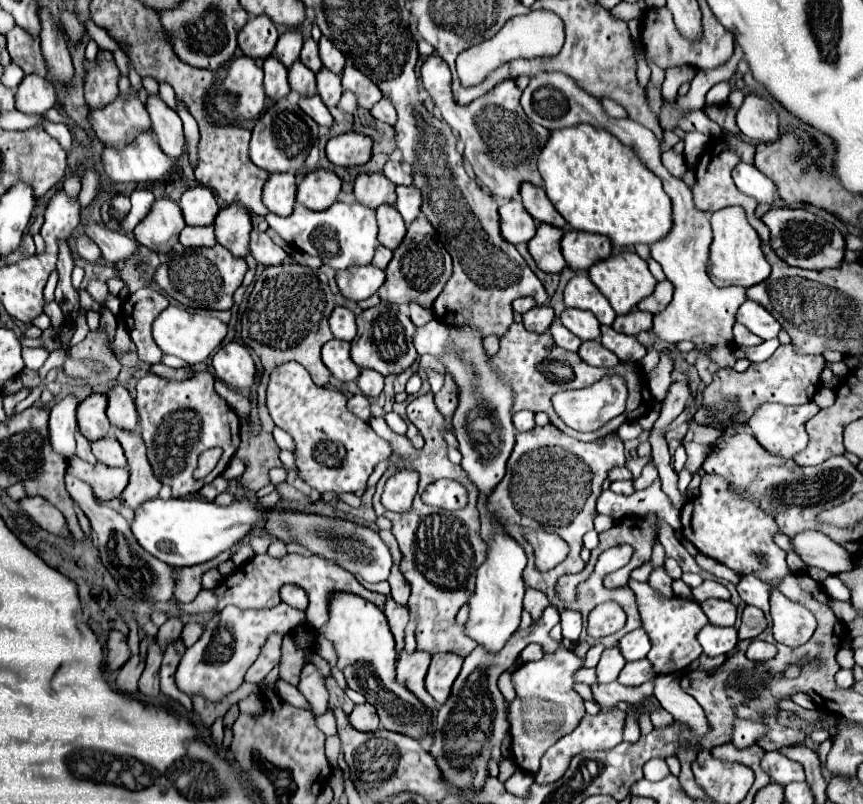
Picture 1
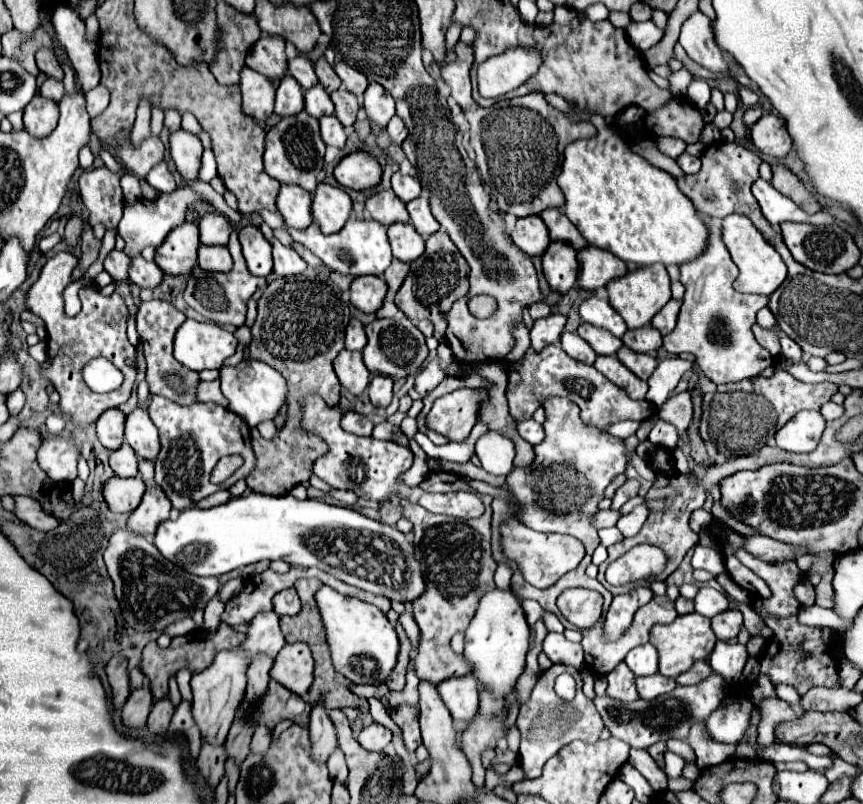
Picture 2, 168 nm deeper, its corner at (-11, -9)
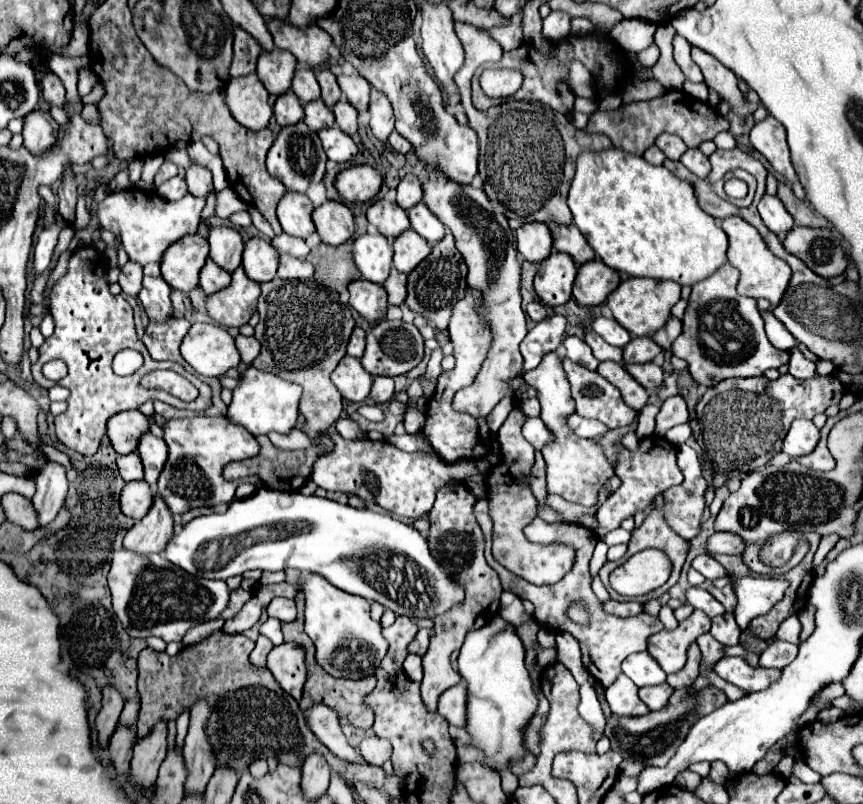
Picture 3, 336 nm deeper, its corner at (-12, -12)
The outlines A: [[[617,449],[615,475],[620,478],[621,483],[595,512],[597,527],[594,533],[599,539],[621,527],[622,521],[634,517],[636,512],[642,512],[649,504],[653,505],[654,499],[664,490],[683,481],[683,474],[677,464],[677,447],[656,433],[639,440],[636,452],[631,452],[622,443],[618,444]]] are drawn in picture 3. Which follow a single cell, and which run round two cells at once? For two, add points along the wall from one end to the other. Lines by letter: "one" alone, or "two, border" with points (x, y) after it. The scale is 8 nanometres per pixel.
A: one

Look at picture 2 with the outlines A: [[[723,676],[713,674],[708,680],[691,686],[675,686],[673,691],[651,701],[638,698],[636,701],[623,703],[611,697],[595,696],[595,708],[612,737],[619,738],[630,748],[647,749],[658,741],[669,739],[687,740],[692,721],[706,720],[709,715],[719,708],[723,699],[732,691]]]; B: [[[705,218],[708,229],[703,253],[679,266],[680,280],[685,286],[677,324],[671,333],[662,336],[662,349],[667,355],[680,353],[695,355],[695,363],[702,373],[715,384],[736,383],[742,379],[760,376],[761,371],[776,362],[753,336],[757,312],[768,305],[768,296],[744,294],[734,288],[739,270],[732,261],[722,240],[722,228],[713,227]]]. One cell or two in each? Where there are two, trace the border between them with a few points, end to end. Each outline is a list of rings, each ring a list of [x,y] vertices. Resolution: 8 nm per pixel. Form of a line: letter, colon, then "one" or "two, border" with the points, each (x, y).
A: one
B: one

